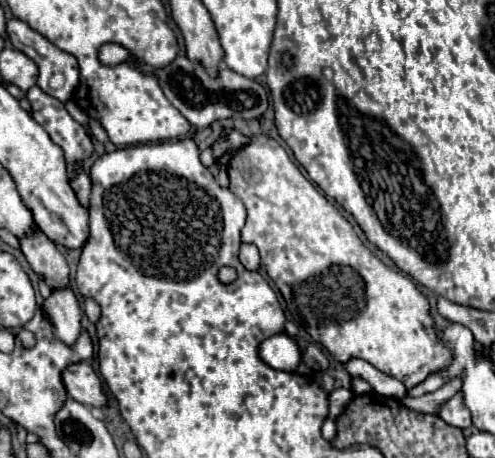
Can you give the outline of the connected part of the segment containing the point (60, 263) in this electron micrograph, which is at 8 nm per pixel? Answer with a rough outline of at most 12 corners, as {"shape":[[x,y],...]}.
{"shape":[[41,230],[19,238],[31,268],[51,288],[69,284],[63,254]]}

